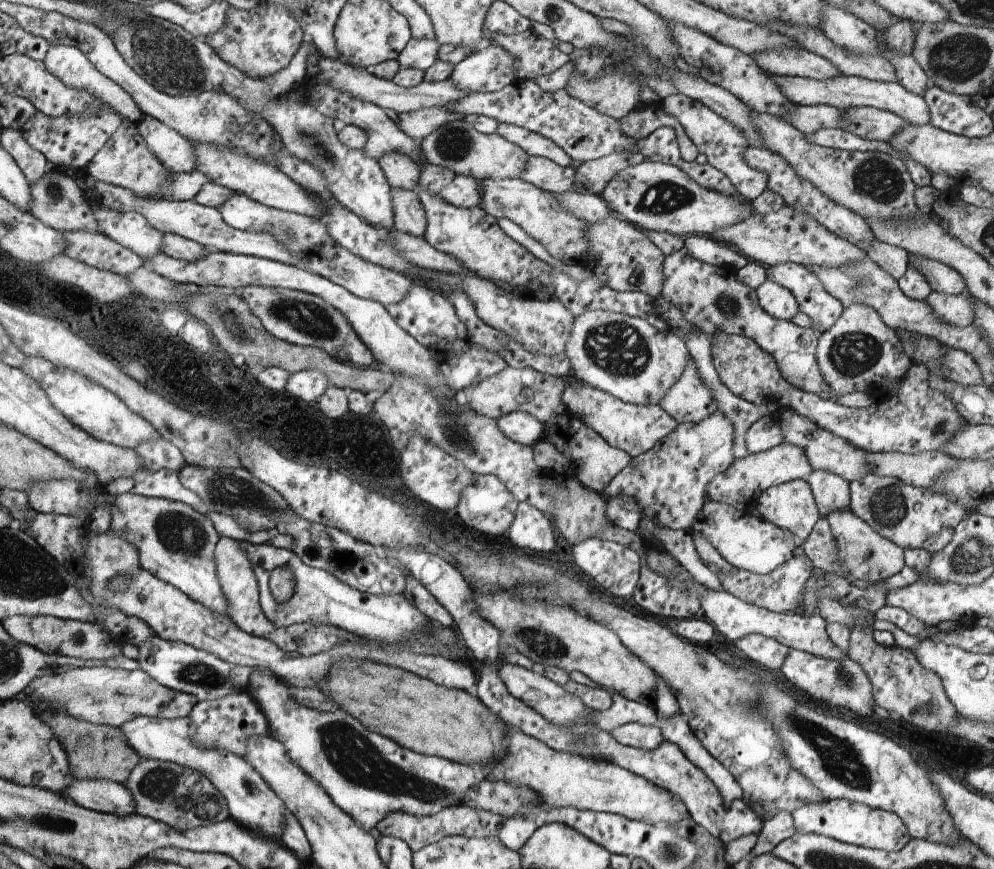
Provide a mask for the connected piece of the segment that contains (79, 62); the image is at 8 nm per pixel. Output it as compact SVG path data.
M52 45L44 56L44 64L52 76L57 76L68 88L86 90L90 96L96 96L100 102L108 105L122 119L139 123L146 114L134 102L134 99L119 84L99 73L96 67L88 60L88 57L76 47L66 45Z

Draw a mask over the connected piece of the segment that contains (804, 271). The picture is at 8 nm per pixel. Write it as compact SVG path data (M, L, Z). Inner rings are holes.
M784 262L766 267L768 279L792 291L799 310L810 317L813 328L821 333L832 328L843 311L843 304L824 290L820 280L804 265Z

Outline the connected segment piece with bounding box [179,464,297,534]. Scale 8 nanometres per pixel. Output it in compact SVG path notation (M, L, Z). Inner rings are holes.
M186 464L179 471L179 479L184 488L193 490L204 502L205 512L212 510L224 516L234 516L238 524L252 534L259 530L273 530L278 524L288 522L290 518L296 518L296 512L288 504L282 493L264 484L264 481L256 478L243 467L228 468L228 466L216 468L202 468Z

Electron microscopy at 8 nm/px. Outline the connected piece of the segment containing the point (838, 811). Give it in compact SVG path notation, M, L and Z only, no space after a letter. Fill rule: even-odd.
M838 800L822 804L807 804L791 812L796 833L819 834L839 840L843 843L868 847L871 849L898 852L911 839L911 835L902 819L892 811L872 808L866 804Z

